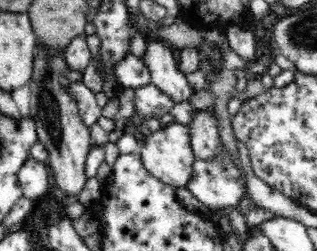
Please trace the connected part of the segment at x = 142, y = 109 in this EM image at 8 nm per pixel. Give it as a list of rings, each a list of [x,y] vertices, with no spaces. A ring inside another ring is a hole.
[[[152,84],[142,86],[142,88],[136,89],[135,92],[134,116],[130,120],[138,131],[140,131],[142,120],[146,122],[152,117],[161,120],[164,114],[170,113],[170,110],[174,108],[174,100]]]

